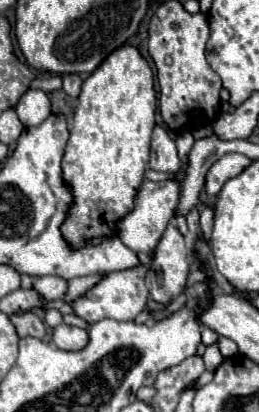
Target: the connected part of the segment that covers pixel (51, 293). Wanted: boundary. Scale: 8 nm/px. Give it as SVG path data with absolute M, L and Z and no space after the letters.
M41 276L33 280L33 290L39 292L43 300L59 300L67 292L67 280L59 276Z

